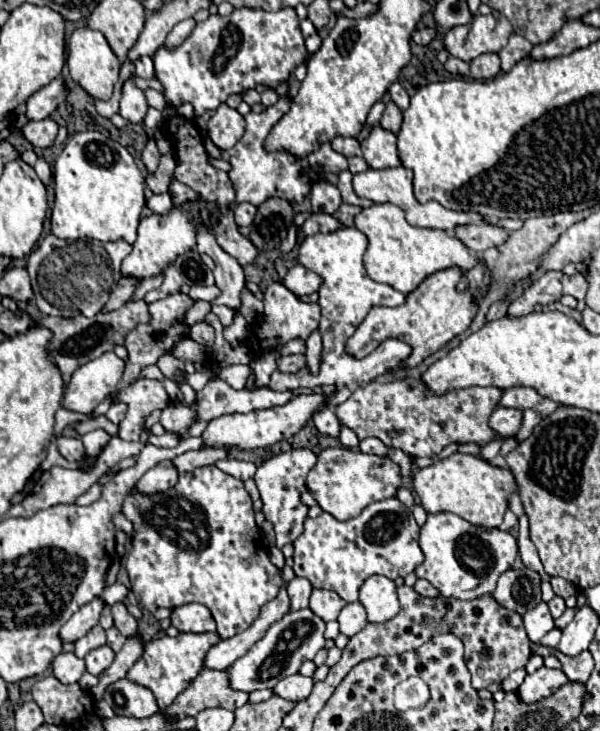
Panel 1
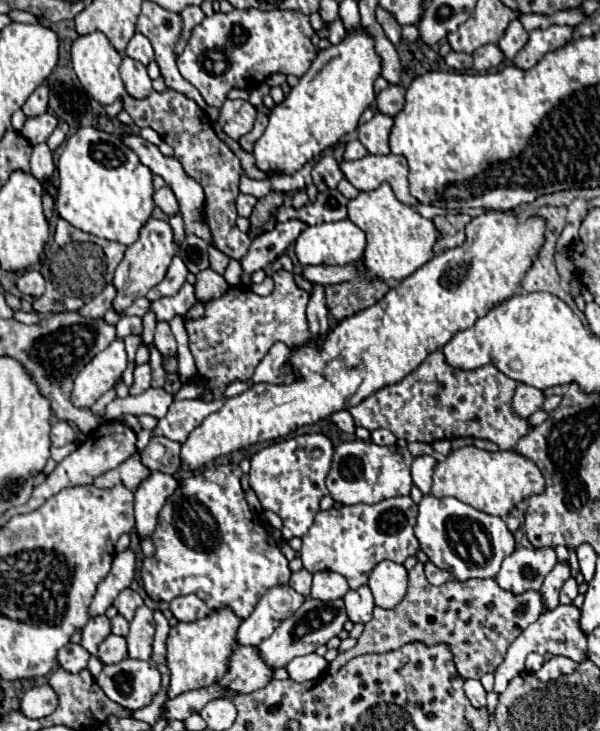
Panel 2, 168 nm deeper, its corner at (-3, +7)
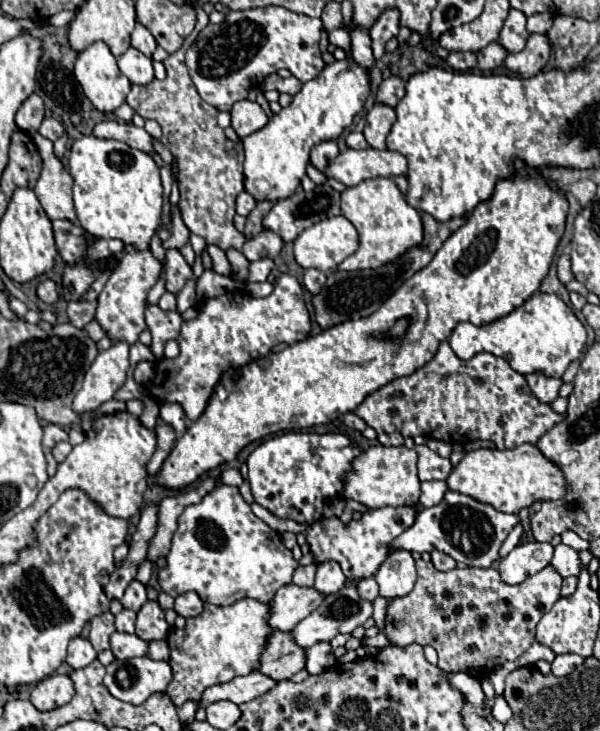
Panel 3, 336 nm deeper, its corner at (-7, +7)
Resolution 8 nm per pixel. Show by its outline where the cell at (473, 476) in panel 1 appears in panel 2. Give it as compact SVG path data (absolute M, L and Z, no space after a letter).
M475 445L461 447L451 451L443 461L439 461L433 469L433 497L455 497L483 513L495 517L507 517L509 511L523 499L543 493L545 479L541 471L529 461L517 455L515 451L497 451L489 453L477 449Z

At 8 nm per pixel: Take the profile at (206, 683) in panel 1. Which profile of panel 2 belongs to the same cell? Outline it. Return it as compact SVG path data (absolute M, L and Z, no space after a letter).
M237 647L229 657L227 673L217 683L235 697L265 687L271 681L271 673L263 667L255 647Z

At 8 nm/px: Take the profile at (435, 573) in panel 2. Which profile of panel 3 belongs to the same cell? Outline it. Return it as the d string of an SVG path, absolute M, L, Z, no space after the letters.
M437 549L431 553L431 561L439 571L449 571L449 569L457 567L457 563L455 563L455 559L451 555L447 555L443 551L437 551Z

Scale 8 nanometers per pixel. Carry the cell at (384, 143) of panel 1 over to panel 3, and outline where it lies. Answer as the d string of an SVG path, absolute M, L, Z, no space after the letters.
M375 103L373 109L367 113L367 123L363 129L367 143L373 149L385 149L385 139L393 123L395 123L395 111L389 105Z

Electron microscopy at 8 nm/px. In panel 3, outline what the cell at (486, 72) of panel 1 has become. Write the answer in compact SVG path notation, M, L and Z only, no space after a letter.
M489 43L485 49L477 53L479 59L479 69L481 71L491 71L495 67L501 67L507 57L507 51L499 43Z

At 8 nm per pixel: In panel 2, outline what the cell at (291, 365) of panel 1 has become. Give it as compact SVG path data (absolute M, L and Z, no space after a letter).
M279 269L271 276L275 289L267 297L259 297L243 287L231 287L223 297L209 301L203 319L191 319L185 323L189 333L189 349L197 361L197 381L207 383L215 391L207 391L203 399L211 401L223 395L225 385L241 379L251 379L257 363L269 353L275 343L285 343L289 349L307 345L311 333L307 329L305 309L311 293L295 285L293 275Z

